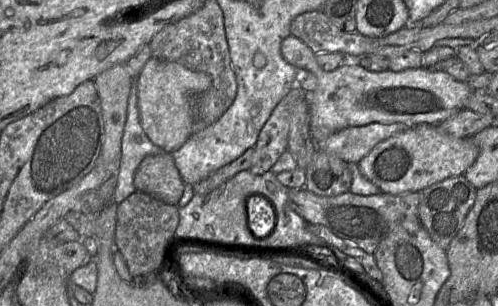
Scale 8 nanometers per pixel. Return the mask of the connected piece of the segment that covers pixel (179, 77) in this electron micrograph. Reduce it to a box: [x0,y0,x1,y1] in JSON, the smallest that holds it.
[135,57,212,153]

